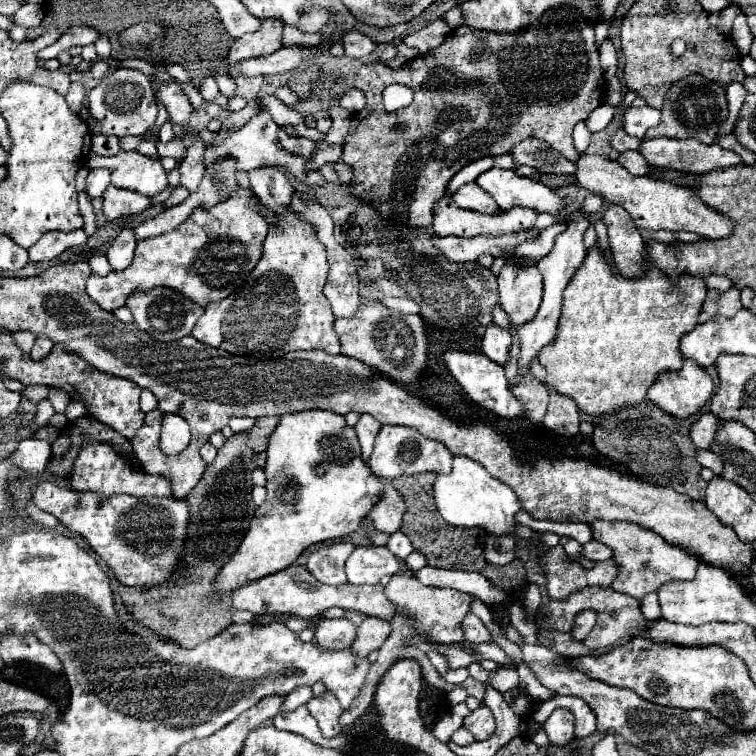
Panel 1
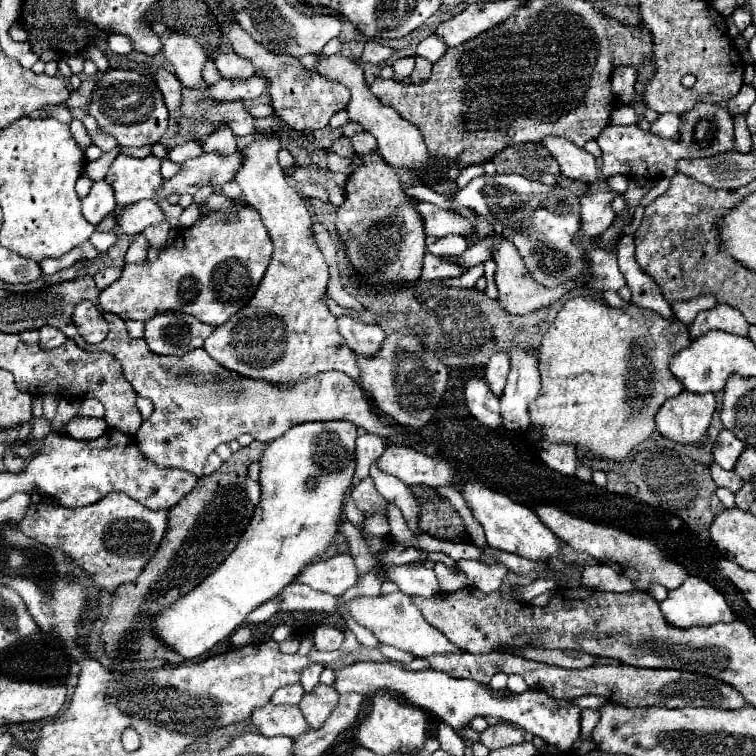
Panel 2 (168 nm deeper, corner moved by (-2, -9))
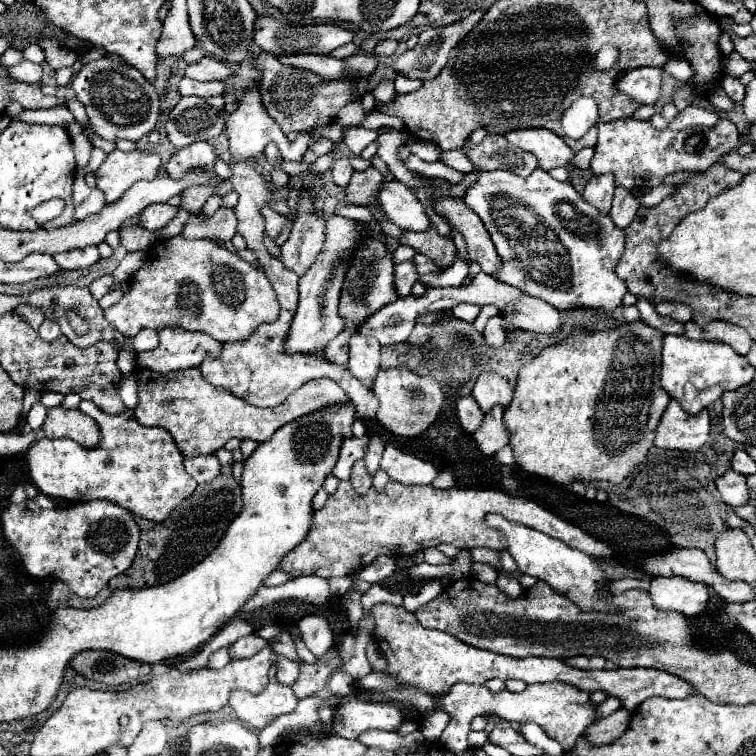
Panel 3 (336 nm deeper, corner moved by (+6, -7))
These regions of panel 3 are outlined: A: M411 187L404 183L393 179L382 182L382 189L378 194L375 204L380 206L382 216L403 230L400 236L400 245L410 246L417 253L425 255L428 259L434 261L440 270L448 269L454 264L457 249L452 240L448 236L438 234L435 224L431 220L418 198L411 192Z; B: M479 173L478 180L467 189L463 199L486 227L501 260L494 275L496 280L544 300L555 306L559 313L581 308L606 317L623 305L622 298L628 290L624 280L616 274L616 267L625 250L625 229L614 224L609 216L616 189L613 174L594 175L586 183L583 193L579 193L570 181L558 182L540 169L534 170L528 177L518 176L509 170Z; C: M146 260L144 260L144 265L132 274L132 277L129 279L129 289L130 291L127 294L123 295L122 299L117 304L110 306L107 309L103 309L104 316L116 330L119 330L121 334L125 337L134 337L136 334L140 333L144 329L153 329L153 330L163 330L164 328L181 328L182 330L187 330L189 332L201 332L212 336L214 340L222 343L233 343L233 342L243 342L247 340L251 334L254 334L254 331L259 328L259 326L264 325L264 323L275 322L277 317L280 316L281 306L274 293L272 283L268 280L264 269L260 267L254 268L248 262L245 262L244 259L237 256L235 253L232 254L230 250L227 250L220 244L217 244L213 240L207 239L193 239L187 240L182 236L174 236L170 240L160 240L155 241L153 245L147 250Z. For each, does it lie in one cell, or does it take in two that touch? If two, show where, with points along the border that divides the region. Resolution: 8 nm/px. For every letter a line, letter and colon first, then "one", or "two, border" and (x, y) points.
A: two, border (431, 223), (422, 231), (405, 229), (403, 231)
B: two, border (581, 193), (580, 195), (586, 201), (601, 212), (608, 213)
C: one

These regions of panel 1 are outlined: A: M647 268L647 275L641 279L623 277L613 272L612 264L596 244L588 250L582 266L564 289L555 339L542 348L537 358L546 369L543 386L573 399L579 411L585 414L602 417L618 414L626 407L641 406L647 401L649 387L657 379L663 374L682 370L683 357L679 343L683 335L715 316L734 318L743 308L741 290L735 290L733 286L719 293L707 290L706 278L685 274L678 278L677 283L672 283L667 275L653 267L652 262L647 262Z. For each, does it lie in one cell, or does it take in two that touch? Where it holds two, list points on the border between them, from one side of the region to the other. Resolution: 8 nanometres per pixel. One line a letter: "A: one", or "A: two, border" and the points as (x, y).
A: two, border (707, 290), (697, 316), (699, 323)

